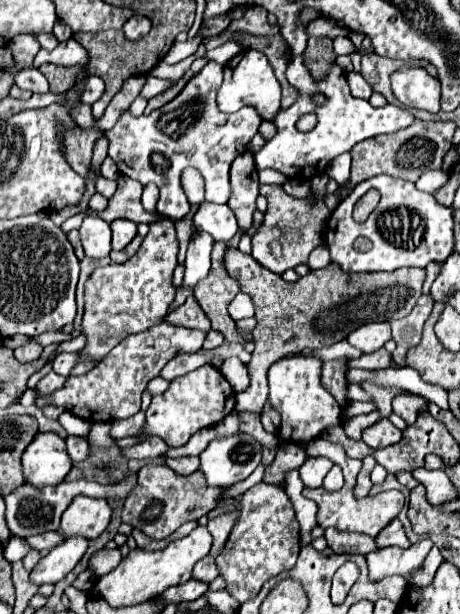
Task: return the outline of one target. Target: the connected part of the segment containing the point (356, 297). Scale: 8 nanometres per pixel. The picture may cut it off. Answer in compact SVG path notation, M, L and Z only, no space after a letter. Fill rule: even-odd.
M227 249L225 267L229 275L241 283L241 291L249 293L255 303L257 325L253 339L257 347L247 363L251 385L235 397L235 409L247 409L257 415L261 415L267 401L267 369L273 361L343 341L351 329L365 323L409 315L421 297L421 285L425 281L425 269L415 267L403 267L391 273L345 273L339 265L329 263L325 269L311 271L297 283L287 283L239 249Z

